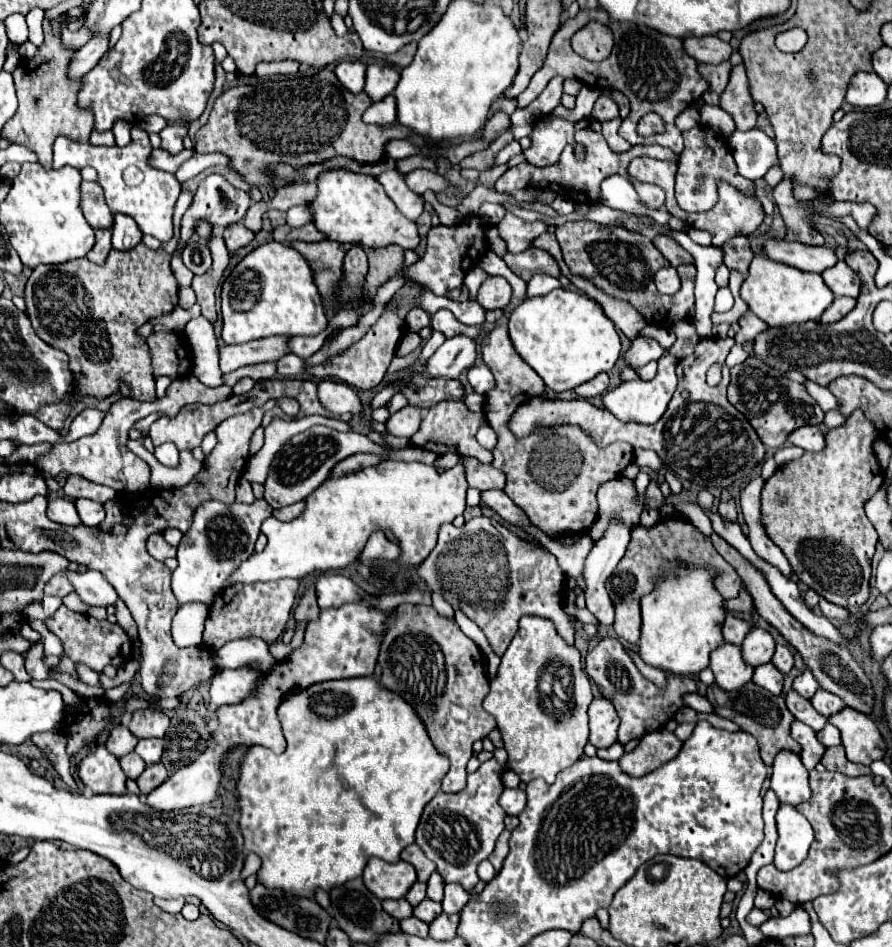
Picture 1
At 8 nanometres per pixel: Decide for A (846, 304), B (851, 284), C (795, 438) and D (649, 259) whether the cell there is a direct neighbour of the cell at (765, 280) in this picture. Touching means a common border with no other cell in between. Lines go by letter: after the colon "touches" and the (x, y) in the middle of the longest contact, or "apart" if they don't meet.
A: touches (826, 309)
B: touches (826, 285)
C: apart
D: apart

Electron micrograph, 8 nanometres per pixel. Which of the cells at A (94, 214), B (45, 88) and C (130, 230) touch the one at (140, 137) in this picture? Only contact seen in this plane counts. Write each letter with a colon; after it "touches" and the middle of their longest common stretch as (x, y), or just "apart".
A: touches (104, 197)
B: touches (68, 139)
C: touches (132, 219)

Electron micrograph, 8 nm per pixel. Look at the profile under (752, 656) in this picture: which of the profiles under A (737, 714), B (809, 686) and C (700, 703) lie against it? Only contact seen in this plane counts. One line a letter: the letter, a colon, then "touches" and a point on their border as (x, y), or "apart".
A: apart
B: apart
C: apart

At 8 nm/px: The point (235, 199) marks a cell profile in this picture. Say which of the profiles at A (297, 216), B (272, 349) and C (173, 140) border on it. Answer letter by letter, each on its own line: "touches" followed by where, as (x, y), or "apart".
A: apart
B: apart
C: apart

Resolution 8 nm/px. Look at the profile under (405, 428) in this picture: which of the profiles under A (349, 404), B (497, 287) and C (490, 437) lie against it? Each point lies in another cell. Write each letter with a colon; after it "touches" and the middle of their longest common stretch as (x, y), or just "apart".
A: apart
B: apart
C: apart

